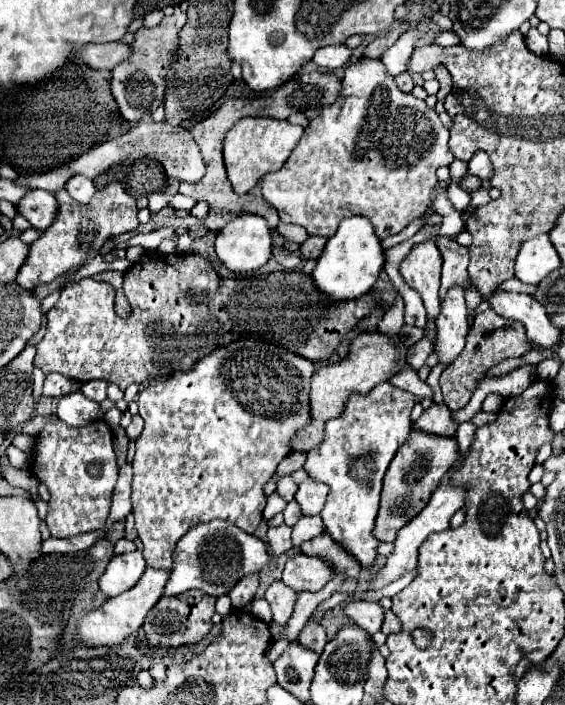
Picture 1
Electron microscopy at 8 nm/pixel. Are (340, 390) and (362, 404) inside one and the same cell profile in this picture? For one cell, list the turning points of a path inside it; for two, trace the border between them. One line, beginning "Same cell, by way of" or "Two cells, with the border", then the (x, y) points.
Two cells, with the border (307, 452), (322, 443), (325, 425), (331, 419), (339, 418), (343, 415), (350, 398), (354, 394), (366, 395), (374, 390), (379, 383), (389, 382)

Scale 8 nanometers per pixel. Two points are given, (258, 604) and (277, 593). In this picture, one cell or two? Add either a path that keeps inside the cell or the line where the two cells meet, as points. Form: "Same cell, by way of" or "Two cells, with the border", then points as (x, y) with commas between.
Two cells, with the border (264, 598), (269, 602), (269, 605), (271, 606), (272, 622)

